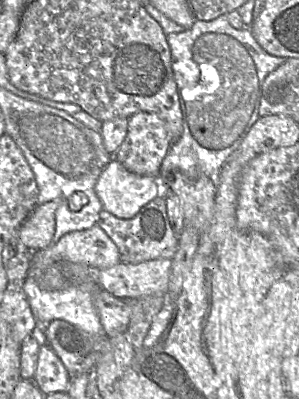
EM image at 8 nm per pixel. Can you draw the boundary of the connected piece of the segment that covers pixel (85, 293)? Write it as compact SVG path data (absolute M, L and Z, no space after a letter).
M28 276L23 287L34 317L43 326L46 326L53 320L64 320L92 336L105 334L93 303L94 292L101 287L98 282L70 286L58 291L48 291L42 289L33 277Z

